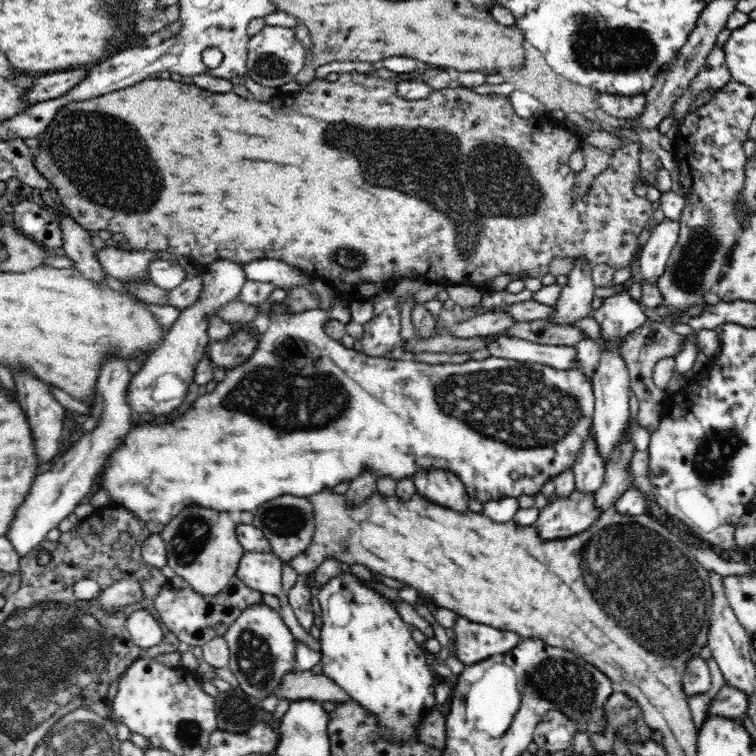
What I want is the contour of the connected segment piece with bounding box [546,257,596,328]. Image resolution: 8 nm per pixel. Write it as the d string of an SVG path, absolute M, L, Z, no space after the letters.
M582 257L575 258L574 269L568 274L568 283L562 287L561 293L552 306L552 312L546 316L546 321L553 326L576 326L580 319L592 317L594 308L594 292L592 283L593 264Z

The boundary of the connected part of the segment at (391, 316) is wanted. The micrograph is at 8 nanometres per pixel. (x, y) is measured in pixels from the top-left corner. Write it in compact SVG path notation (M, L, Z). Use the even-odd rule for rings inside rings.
M389 295L376 296L371 300L374 312L371 320L363 324L362 352L373 357L402 358L401 316L396 309L396 301Z

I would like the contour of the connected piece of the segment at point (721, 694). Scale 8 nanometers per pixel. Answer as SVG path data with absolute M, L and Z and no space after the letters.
M726 685L710 699L704 718L726 717L742 719L743 714L746 713L746 708L748 708L746 693Z

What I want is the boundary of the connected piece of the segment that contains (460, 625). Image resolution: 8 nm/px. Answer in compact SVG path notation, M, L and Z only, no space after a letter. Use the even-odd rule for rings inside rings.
M464 617L456 621L453 629L458 645L457 656L465 666L480 664L482 660L511 651L521 641L516 632L471 623Z

